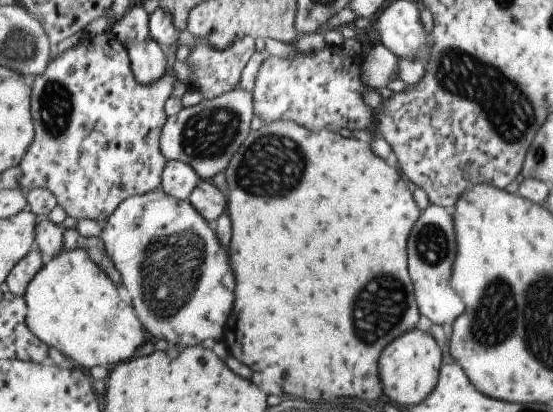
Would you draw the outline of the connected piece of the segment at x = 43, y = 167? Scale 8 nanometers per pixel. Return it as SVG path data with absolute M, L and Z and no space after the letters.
M113 30L98 36L91 37L88 35L73 49L56 52L50 64L47 64L45 71L35 77L32 85L32 112L34 113L36 136L19 165L23 170L22 189L25 189L27 193L35 188L49 188L55 195L58 205L62 207L67 216L74 217L77 220L95 221L107 221L109 217L114 215L119 205L123 201L129 200L130 197L159 191L162 185L162 173L168 162L160 148L160 137L162 136L163 126L169 117L166 112L166 103L175 93L175 84L176 77L173 74L160 77L160 80L149 85L139 82L132 69L130 53L124 43L118 40L117 34Z

